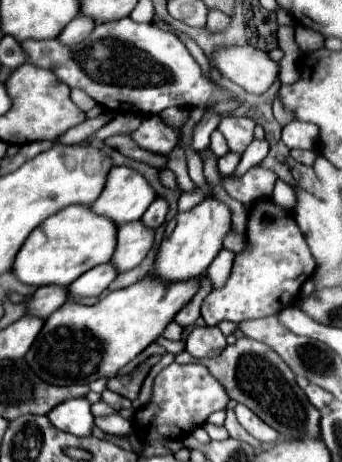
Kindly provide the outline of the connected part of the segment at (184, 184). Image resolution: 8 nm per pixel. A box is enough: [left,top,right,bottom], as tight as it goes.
[167,147,195,191]

